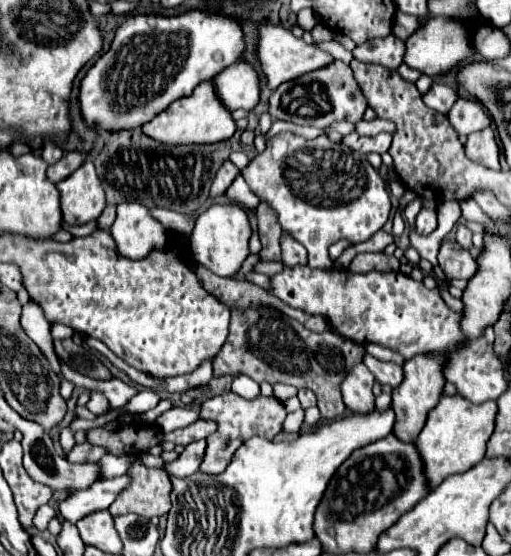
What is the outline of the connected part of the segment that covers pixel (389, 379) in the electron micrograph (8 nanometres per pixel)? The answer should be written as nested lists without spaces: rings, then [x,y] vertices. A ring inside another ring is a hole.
[[[365,354],[363,364],[375,374],[377,382],[383,384],[383,386],[397,388],[401,384],[401,380],[403,380],[403,370],[395,362],[383,362],[383,360],[373,358],[371,354]]]

